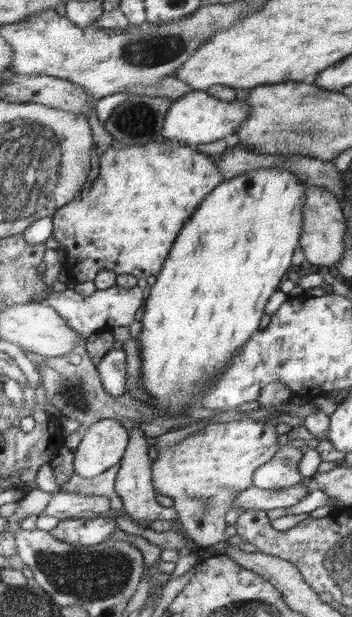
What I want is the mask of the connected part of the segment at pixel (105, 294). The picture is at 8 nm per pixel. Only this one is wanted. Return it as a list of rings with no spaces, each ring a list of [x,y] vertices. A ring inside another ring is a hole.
[[[117,284],[111,288],[97,289],[91,296],[81,296],[73,289],[65,289],[60,292],[51,292],[46,305],[51,305],[61,316],[64,324],[69,324],[84,340],[94,332],[107,331],[117,326],[128,326],[135,320],[135,314],[143,307],[147,298],[146,290],[139,287],[123,288]]]

